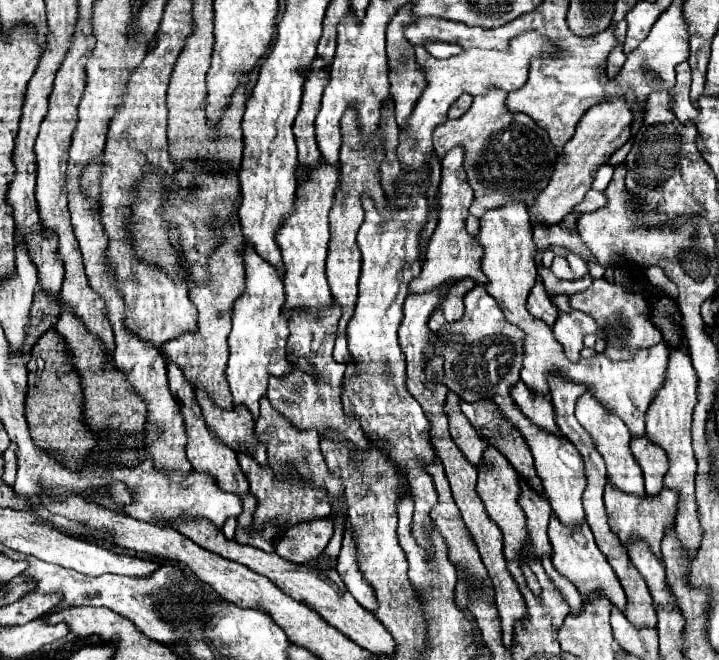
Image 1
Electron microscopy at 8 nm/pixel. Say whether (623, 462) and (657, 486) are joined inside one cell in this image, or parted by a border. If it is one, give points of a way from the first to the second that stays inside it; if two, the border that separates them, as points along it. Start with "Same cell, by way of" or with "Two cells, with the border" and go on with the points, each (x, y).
Two cells, with the border (632, 439), (630, 443), (630, 451), (633, 453), (634, 459), (637, 461), (638, 467), (641, 467), (646, 495)

